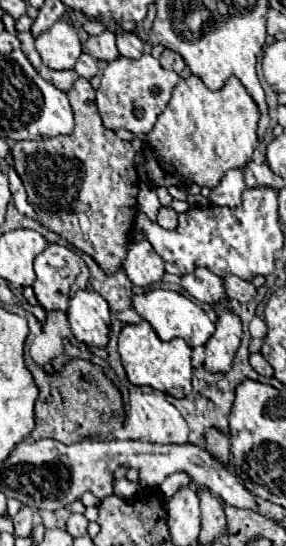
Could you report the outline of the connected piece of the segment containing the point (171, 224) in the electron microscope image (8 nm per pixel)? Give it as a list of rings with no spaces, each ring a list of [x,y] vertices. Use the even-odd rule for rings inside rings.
[[[163,206],[163,208],[159,210],[159,216],[157,216],[157,224],[159,224],[161,228],[173,230],[173,228],[177,226],[177,212],[175,212],[175,210],[171,210],[171,208],[167,208],[167,206]]]

